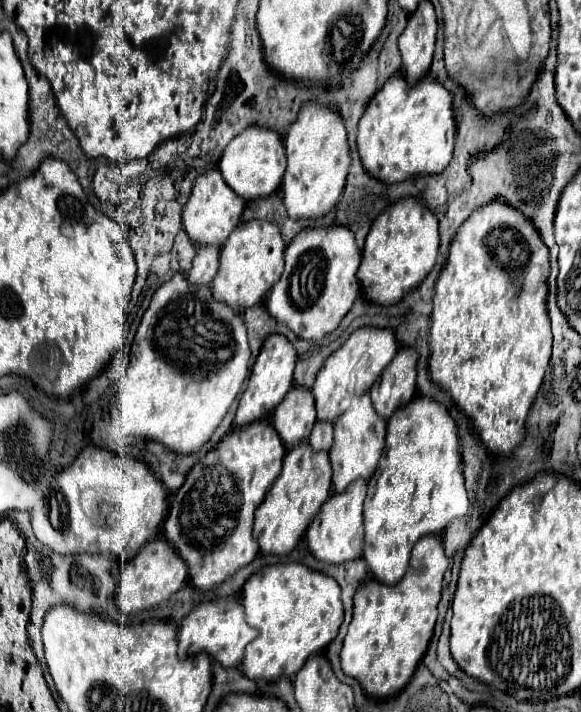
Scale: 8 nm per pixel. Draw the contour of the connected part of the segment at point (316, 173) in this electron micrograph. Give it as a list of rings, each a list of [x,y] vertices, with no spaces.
[[[308,103],[298,119],[290,125],[290,131],[284,139],[288,167],[282,181],[282,195],[288,209],[288,215],[294,219],[302,217],[320,217],[328,213],[346,183],[350,167],[350,147],[344,121],[338,111],[322,103]]]

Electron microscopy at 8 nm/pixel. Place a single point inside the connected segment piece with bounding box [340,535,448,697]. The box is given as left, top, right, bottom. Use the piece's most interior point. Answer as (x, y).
(391, 626)

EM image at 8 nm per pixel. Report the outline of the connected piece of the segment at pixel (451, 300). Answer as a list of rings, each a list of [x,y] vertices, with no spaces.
[[[490,201],[482,207],[478,207],[466,223],[458,229],[454,243],[450,243],[450,255],[446,267],[440,271],[436,291],[434,291],[434,311],[430,315],[430,377],[440,387],[444,387],[452,399],[466,411],[468,417],[474,421],[474,429],[480,433],[484,445],[494,453],[510,453],[522,439],[524,439],[524,421],[526,415],[538,395],[538,389],[542,385],[544,373],[548,369],[548,361],[552,357],[552,333],[550,333],[550,319],[546,309],[546,295],[548,295],[548,247],[540,239],[534,223],[526,219],[526,215],[514,211],[508,203],[502,201]]]

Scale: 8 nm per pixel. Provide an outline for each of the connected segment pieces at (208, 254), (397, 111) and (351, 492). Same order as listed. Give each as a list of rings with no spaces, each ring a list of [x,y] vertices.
[[[198,247],[192,269],[188,271],[188,281],[198,285],[200,283],[210,285],[218,271],[218,257],[220,257],[218,247]]]
[[[402,73],[394,75],[394,79],[388,79],[382,85],[382,89],[378,89],[376,95],[370,99],[360,119],[356,139],[364,169],[384,183],[398,183],[412,175],[432,175],[444,171],[452,159],[454,143],[456,143],[456,119],[452,111],[450,91],[446,91],[432,75],[424,75],[418,83],[408,83]]]
[[[356,479],[346,487],[342,493],[332,493],[330,499],[322,505],[322,511],[318,511],[318,519],[310,523],[306,529],[306,541],[312,551],[312,555],[324,563],[344,563],[352,559],[362,557],[364,547],[364,525],[362,525],[362,505],[366,499],[368,483],[366,479]]]

